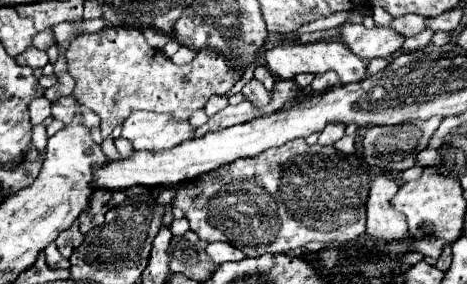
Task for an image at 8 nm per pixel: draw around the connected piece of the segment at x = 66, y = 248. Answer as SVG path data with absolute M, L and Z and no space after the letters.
M74 221L74 225L68 227L66 231L62 231L54 243L56 243L60 255L62 255L64 259L70 259L70 255L72 255L74 249L82 243L82 239L84 239L84 235L82 235L80 229L78 229L78 221Z

